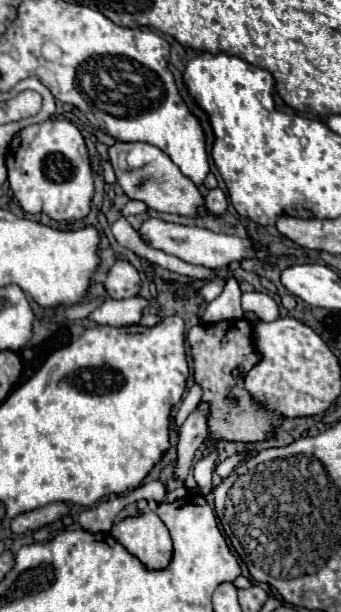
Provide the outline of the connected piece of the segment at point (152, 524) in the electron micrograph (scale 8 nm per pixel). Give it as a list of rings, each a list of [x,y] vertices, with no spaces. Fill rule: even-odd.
[[[149,510],[143,516],[133,516],[115,524],[111,536],[151,570],[163,570],[171,562],[171,536],[165,524],[159,520],[156,510]]]

